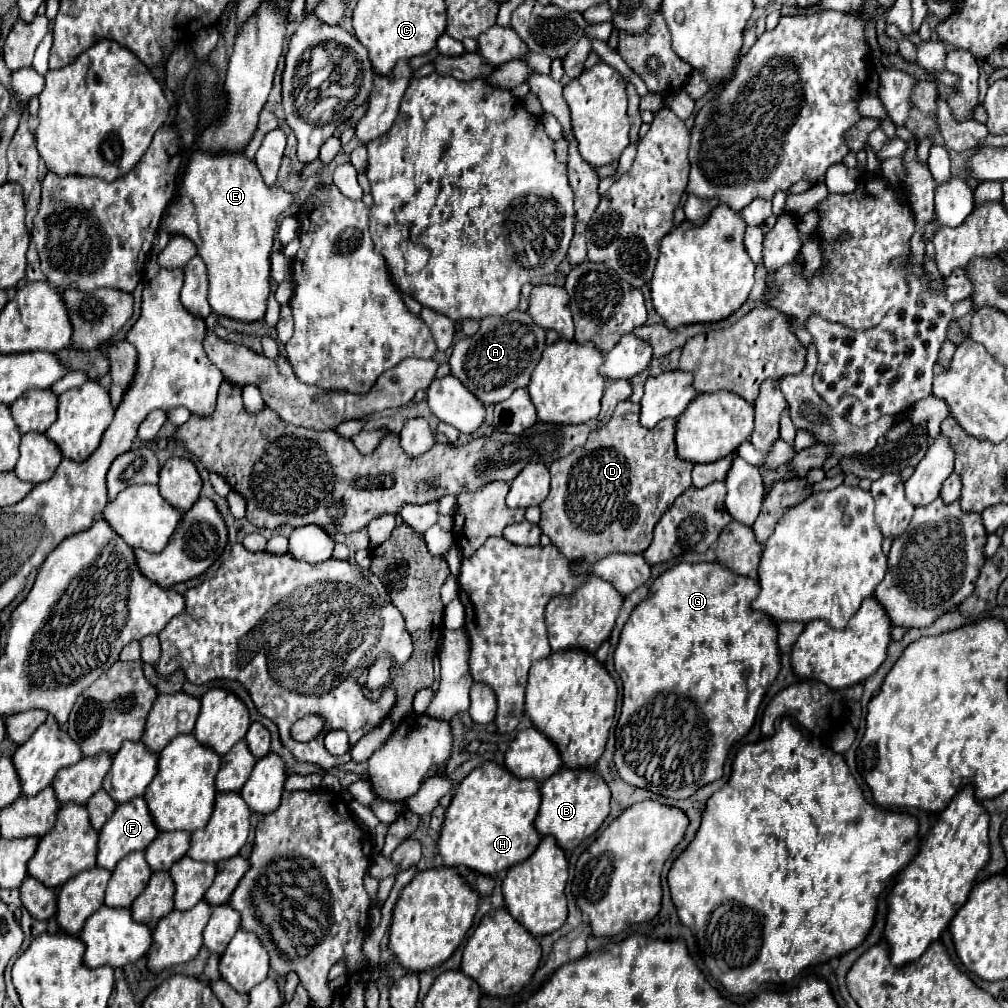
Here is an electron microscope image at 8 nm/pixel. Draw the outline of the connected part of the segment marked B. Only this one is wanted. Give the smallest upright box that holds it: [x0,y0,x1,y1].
[535,767,611,851]

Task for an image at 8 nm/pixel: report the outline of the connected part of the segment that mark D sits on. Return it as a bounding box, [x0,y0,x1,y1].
[541,401,693,563]

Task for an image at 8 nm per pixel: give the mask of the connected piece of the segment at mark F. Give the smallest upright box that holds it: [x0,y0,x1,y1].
[97,797,159,871]

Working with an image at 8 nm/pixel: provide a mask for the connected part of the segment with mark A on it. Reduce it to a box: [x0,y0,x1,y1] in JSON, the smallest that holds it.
[449,311,545,407]

